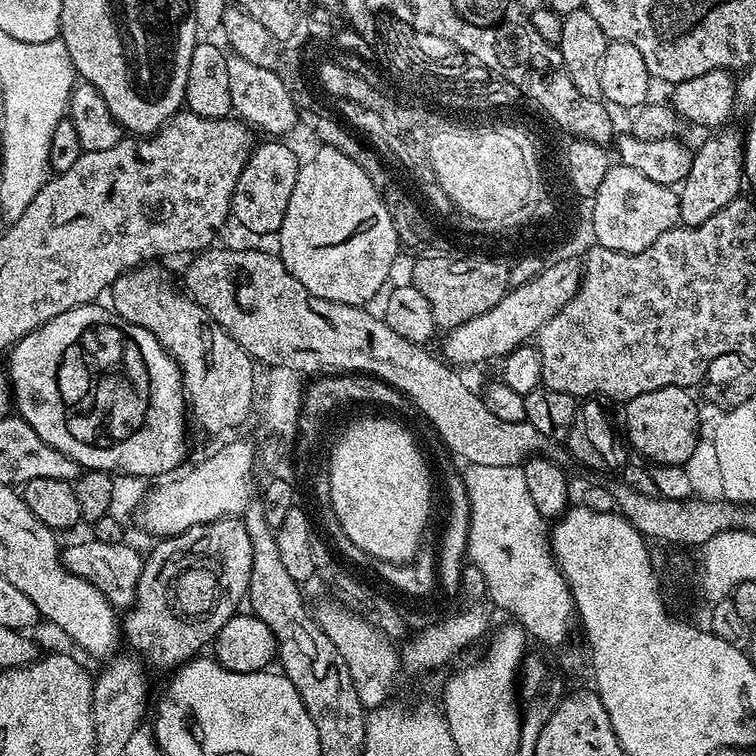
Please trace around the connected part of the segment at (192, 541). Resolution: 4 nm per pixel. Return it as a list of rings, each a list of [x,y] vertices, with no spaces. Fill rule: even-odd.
[[[240,518],[199,524],[177,536],[157,539],[153,544],[156,545],[152,553],[143,557],[136,600],[122,616],[122,640],[150,663],[175,670],[181,664],[199,657],[203,653],[200,651],[215,641],[229,618],[241,611],[240,603],[245,603],[250,586],[250,562],[254,562],[254,550],[250,550],[250,534]]]

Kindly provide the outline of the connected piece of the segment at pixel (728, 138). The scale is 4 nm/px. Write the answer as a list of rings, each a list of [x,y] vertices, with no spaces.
[[[725,126],[704,140],[692,154],[692,165],[686,178],[678,186],[678,210],[680,224],[685,228],[702,226],[706,218],[714,218],[722,206],[741,195],[740,184],[745,183],[744,175],[744,136],[736,133],[732,126]]]

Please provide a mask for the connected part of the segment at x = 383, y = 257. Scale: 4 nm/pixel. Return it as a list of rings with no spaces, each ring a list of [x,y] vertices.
[[[323,146],[317,149],[309,160],[301,163],[298,170],[298,182],[294,182],[290,206],[286,206],[286,218],[282,218],[278,233],[278,255],[286,270],[290,270],[290,274],[294,274],[294,278],[298,278],[298,282],[310,290],[310,294],[330,302],[364,306],[369,303],[367,300],[381,295],[380,287],[387,282],[396,255],[402,252],[399,236],[381,189],[378,186],[376,189],[376,180],[352,158],[342,154],[341,150]]]

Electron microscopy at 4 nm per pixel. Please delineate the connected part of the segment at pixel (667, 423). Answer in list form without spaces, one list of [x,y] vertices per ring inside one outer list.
[[[666,386],[662,390],[650,390],[650,394],[638,394],[638,398],[627,401],[624,408],[624,428],[628,431],[628,440],[636,452],[641,452],[653,465],[687,465],[688,459],[696,452],[696,443],[700,440],[700,408],[696,405],[693,393],[687,388]]]

